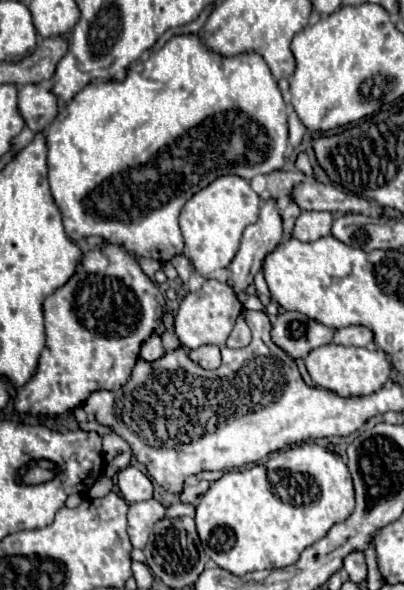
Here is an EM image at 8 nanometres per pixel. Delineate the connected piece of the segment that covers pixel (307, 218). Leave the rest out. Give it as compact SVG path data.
M302 212L296 220L292 236L302 242L312 242L330 234L332 214L330 212Z

